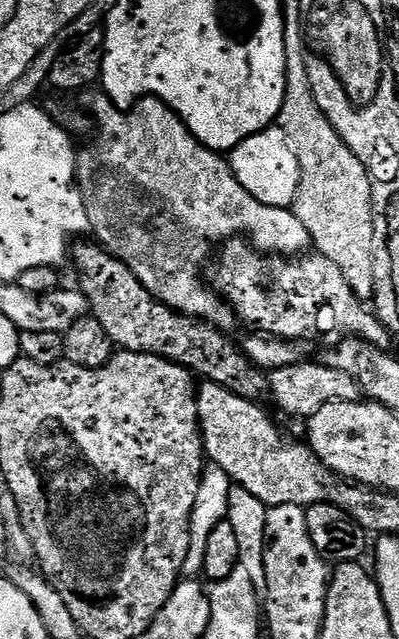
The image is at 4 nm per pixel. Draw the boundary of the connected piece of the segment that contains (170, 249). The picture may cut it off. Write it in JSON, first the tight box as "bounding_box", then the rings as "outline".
{"bounding_box":[75,92,312,332],"outline":[[[102,92],[96,94],[97,96],[92,100],[91,106],[89,105],[89,110],[93,115],[93,126],[97,133],[90,139],[92,142],[84,150],[82,147],[75,155],[75,177],[79,191],[83,197],[85,212],[89,216],[89,224],[91,225],[90,233],[94,235],[99,245],[104,246],[110,254],[114,254],[115,257],[120,258],[133,272],[133,276],[137,276],[137,280],[141,280],[143,287],[161,304],[165,304],[182,314],[187,314],[191,318],[199,318],[202,322],[209,322],[213,326],[218,326],[224,332],[230,331],[230,326],[233,324],[236,325],[237,322],[237,315],[234,309],[210,285],[207,285],[208,287],[199,286],[203,282],[203,274],[199,271],[199,265],[206,260],[207,253],[211,250],[211,245],[214,242],[216,244],[222,244],[236,236],[242,236],[255,249],[262,250],[264,255],[299,256],[312,245],[311,236],[305,230],[305,224],[301,224],[301,220],[297,220],[294,209],[285,206],[261,204],[261,200],[249,196],[249,192],[245,192],[245,188],[241,188],[237,176],[231,171],[230,161],[222,153],[211,150],[207,146],[202,146],[191,135],[187,125],[179,119],[177,112],[173,112],[173,108],[166,106],[160,98],[140,98],[134,106],[120,108],[112,104],[106,94]]]}

